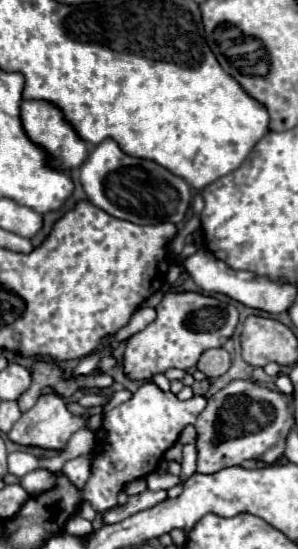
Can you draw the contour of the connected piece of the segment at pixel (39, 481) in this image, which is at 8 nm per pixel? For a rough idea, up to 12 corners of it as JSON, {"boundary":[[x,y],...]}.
{"boundary":[[49,470],[25,474],[21,486],[29,496],[47,492],[57,484]]}

